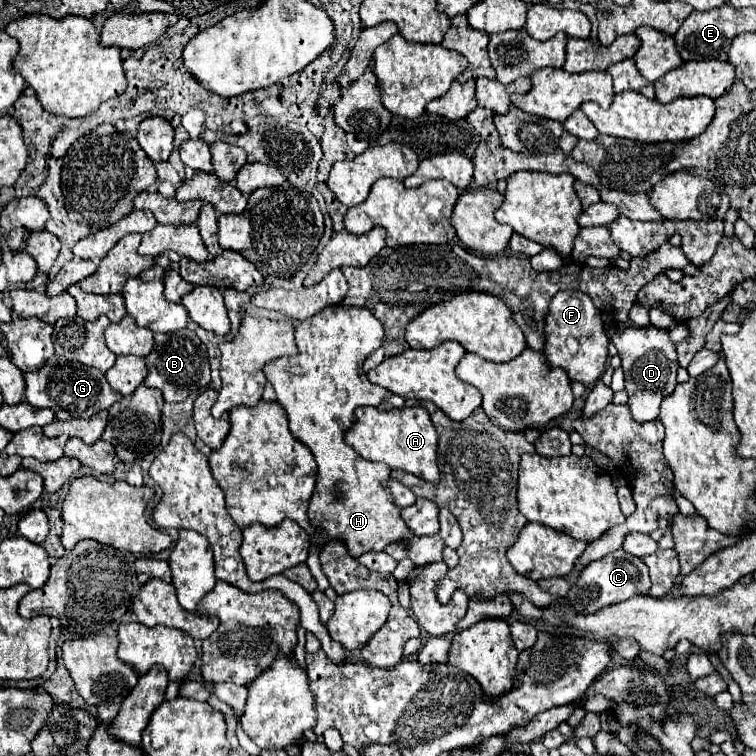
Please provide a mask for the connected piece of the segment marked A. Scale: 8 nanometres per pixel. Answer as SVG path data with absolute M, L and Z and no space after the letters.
M359 407L355 411L355 421L345 433L345 443L351 445L363 459L381 461L391 469L413 473L429 483L439 483L441 473L437 467L437 431L425 407L403 407L389 411L379 407Z

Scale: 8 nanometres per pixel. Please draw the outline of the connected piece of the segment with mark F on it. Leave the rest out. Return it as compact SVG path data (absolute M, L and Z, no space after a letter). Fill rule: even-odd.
M559 291L549 307L549 315L545 319L545 357L551 367L561 367L567 371L571 381L581 381L583 385L593 385L605 371L607 363L607 345L609 339L605 335L601 313L593 307L591 297L581 291ZM573 337L577 341L577 349L571 351L567 347L567 339Z

